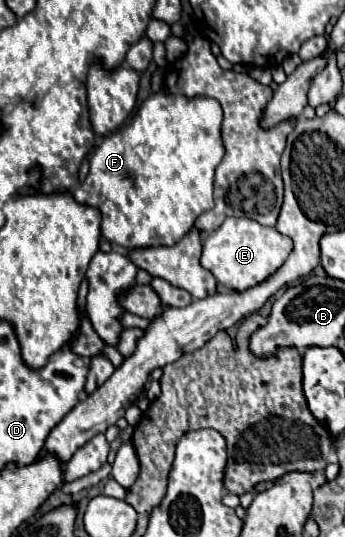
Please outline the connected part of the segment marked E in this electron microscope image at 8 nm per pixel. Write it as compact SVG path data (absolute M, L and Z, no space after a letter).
M230 217L204 241L200 263L216 277L218 283L234 291L244 291L272 275L288 259L290 251L292 239L278 233L274 227L264 227L246 217Z

